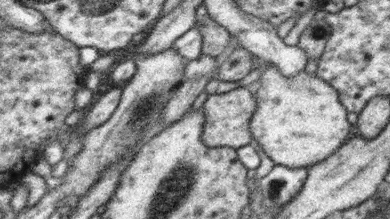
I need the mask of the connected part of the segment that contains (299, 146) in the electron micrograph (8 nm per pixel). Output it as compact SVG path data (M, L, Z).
M264 66L264 72L260 74L258 83L250 89L256 96L257 107L251 118L249 129L254 140L258 141L274 165L292 169L309 169L332 157L332 154L335 154L350 136L352 126L346 117L347 110L340 103L338 92L315 74L300 71L294 77L285 78L276 66Z

